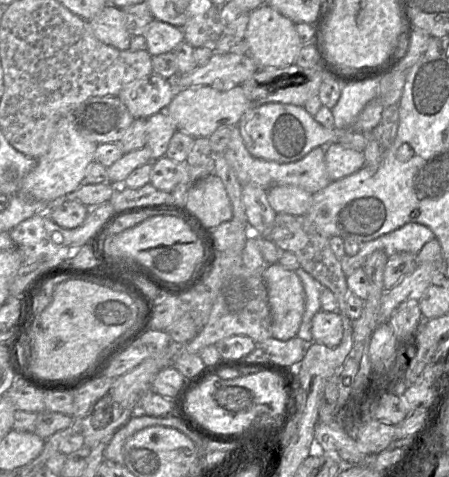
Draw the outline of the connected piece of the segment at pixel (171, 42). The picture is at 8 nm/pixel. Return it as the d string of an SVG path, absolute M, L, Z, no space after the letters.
M157 19L147 26L144 36L151 56L171 52L184 40L181 28Z

